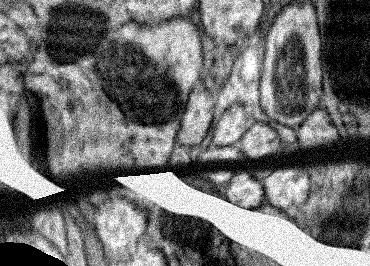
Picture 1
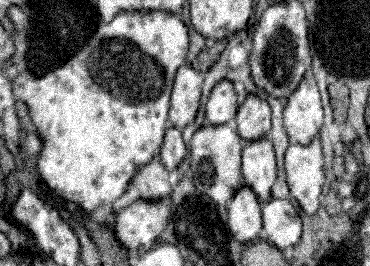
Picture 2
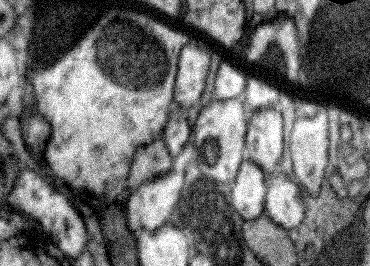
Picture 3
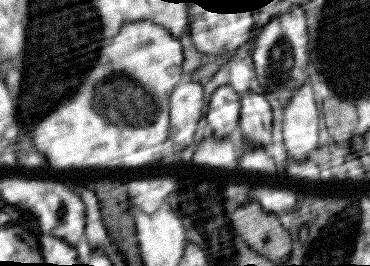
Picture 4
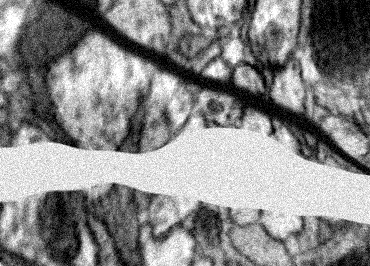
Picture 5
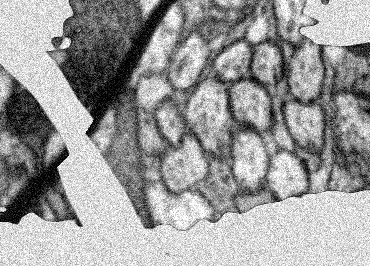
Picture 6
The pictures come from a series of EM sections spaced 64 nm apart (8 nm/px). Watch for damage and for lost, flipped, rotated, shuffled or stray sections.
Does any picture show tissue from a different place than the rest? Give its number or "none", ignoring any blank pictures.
none

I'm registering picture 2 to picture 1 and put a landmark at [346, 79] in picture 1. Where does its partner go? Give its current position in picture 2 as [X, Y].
[338, 56]

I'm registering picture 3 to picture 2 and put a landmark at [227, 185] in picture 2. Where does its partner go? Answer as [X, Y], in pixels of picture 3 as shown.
[233, 168]

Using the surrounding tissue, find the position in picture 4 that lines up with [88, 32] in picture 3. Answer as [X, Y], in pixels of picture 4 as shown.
[81, 78]

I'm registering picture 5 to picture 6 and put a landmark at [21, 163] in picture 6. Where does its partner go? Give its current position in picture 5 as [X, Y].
[28, 98]

